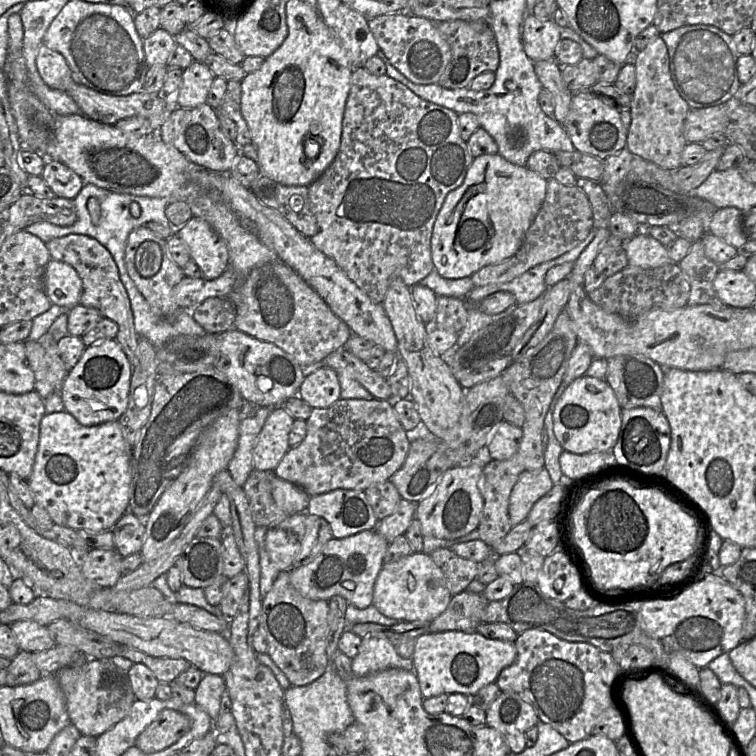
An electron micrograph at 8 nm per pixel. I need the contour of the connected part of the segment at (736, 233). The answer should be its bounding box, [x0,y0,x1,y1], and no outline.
[708,207,747,249]

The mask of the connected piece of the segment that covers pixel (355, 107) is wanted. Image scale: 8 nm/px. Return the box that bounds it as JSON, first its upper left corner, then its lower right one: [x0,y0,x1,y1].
[308,67,473,303]

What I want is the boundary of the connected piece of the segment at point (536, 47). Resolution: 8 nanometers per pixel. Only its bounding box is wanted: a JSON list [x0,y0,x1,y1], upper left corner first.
[521,12,562,62]

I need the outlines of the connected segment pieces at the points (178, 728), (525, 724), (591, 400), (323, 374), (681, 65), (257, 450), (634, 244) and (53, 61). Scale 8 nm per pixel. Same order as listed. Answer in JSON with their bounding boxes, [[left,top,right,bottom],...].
[[135,709,191,753],[485,693,540,754],[553,375,622,454],[298,366,341,408],[660,24,742,109],[252,406,294,471],[623,232,672,268],[36,43,74,92]]

